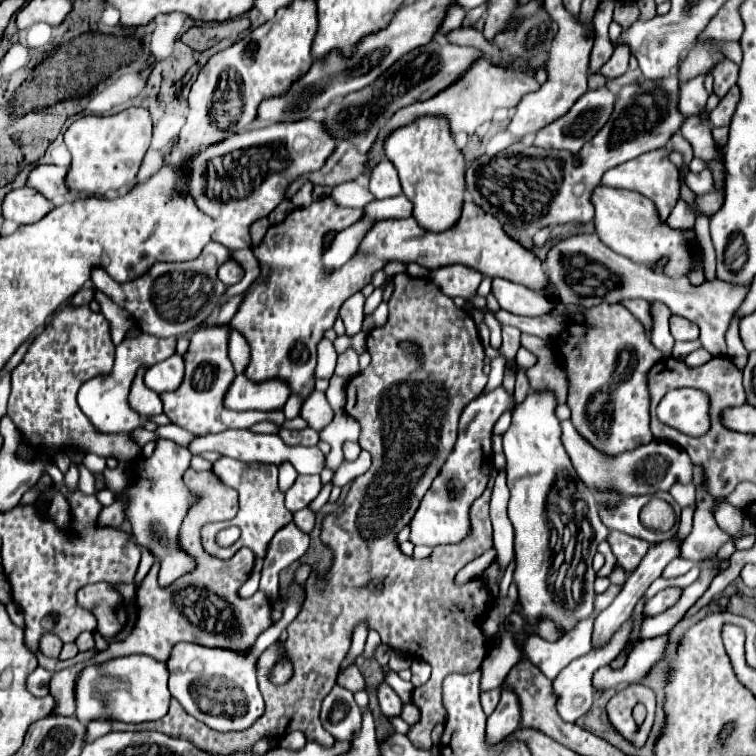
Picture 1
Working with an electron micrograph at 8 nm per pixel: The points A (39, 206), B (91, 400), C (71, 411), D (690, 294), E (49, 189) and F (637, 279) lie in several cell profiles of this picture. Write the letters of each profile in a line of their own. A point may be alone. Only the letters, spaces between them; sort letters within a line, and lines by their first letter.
A
B
C
D F
E

